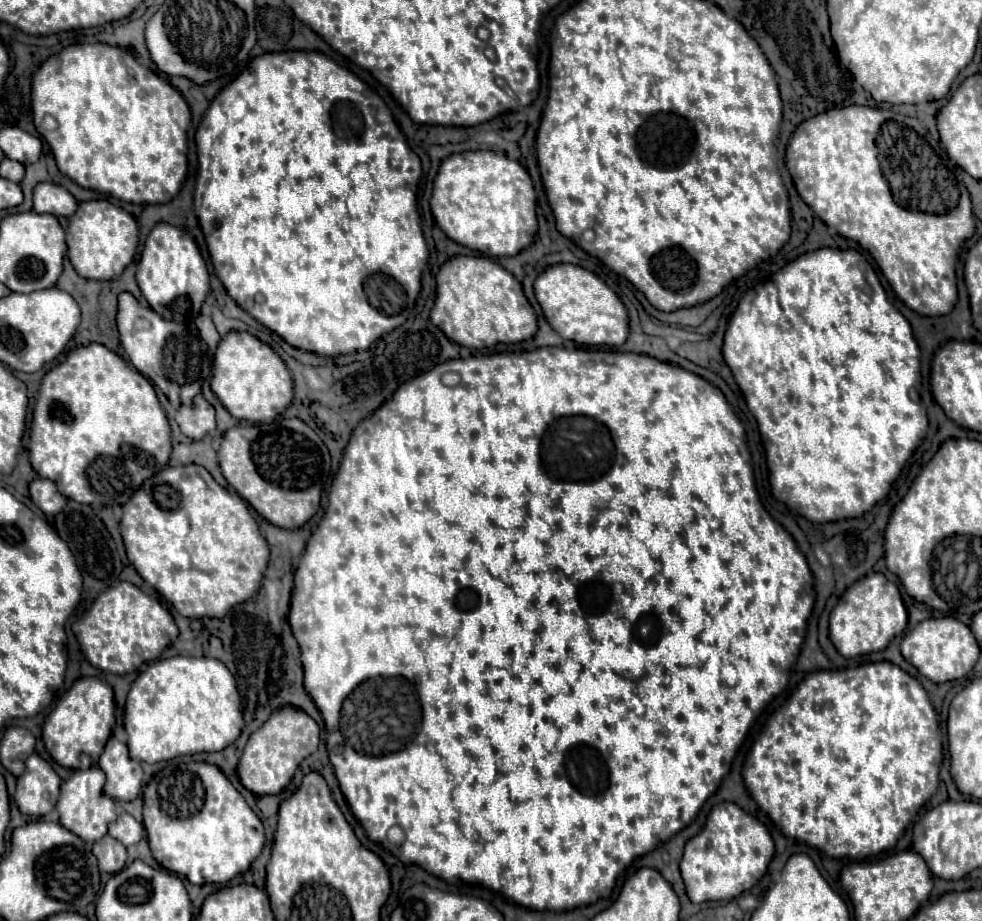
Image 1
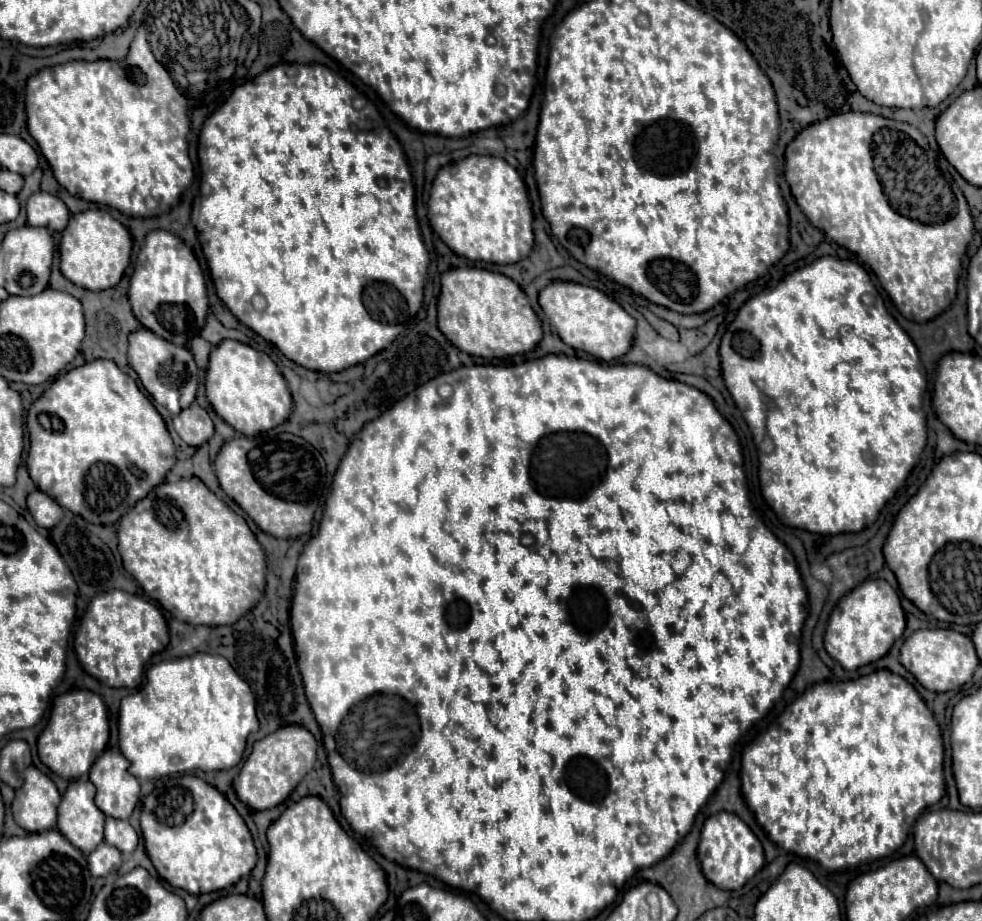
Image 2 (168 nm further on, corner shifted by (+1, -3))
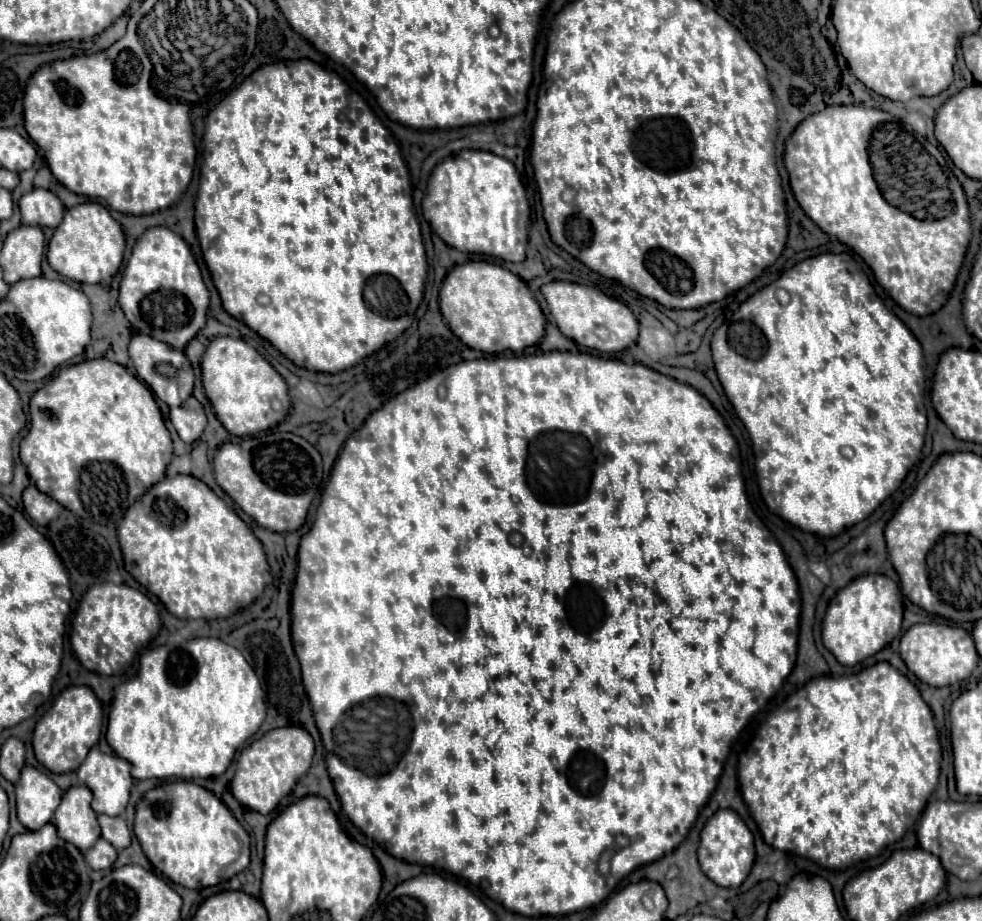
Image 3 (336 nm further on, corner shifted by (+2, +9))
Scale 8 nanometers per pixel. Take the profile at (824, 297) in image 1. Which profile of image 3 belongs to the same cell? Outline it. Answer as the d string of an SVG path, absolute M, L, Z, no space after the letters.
M819 254L813 258L807 258L799 264L795 264L791 270L787 270L777 282L761 288L753 296L749 296L733 314L733 324L737 332L715 332L711 342L713 362L717 376L725 388L727 398L731 400L737 416L745 424L751 442L753 442L753 454L755 454L755 474L759 482L761 496L771 512L779 514L787 522L799 526L805 532L821 534L821 536L835 536L841 530L861 522L867 518L889 494L893 494L903 478L907 476L909 468L917 460L923 448L925 440L925 428L927 428L927 416L923 410L923 352L917 338L911 334L911 330L883 304L883 300L875 294L867 274L861 270L857 260L847 254Z

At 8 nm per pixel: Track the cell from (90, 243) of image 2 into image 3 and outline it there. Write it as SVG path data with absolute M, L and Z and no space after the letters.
M85 202L65 210L63 222L57 226L51 242L47 260L51 268L75 282L99 284L109 282L119 270L125 252L125 234L121 224L107 212L99 202Z

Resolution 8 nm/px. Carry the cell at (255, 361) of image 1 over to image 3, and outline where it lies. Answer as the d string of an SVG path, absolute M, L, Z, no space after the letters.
M219 336L209 342L203 360L203 386L217 418L235 436L251 436L281 422L289 412L287 384L281 374L249 344L237 338Z

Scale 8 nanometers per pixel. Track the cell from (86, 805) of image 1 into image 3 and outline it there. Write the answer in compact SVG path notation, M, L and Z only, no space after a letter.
M71 786L65 790L59 808L55 810L53 824L59 830L59 836L71 844L75 844L81 852L85 852L97 838L101 836L101 828L97 822L97 814L91 808L93 794L89 794L87 786Z

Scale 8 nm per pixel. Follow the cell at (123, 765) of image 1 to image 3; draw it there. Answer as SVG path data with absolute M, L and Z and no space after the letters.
M99 748L89 750L85 762L79 766L77 776L79 782L89 786L93 792L93 810L97 814L109 814L109 816L119 816L125 812L127 802L129 802L129 792L133 786L133 778L129 774L131 766L129 762L125 762L125 758L117 756L117 754L103 754Z

